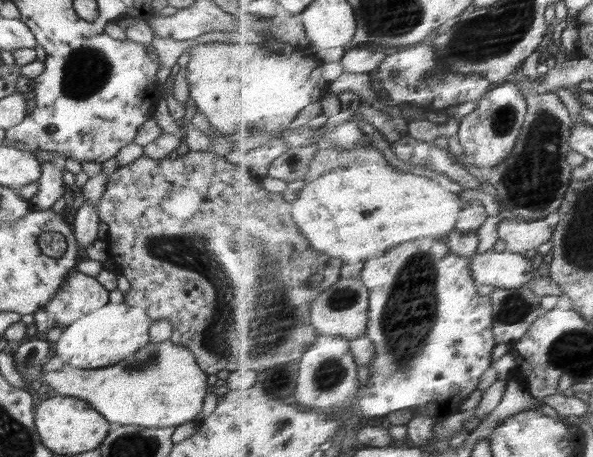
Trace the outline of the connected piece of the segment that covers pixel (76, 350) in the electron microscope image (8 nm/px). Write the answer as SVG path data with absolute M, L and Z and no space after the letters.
M108 302L65 326L58 342L55 342L54 350L56 356L64 363L71 364L71 367L93 370L113 366L150 342L148 331L153 322L143 308L125 302Z

